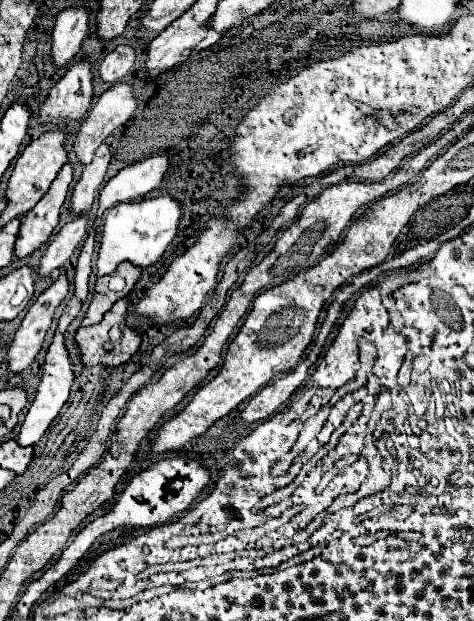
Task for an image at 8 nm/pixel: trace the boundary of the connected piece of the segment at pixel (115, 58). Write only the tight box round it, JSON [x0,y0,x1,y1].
[100,44,136,84]

